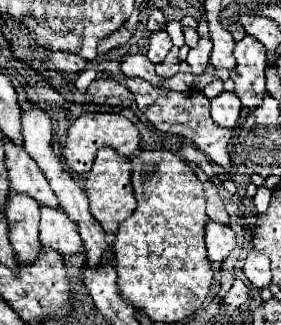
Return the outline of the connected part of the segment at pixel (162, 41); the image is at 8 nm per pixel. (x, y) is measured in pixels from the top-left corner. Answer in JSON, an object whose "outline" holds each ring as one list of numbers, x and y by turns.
{"outline":[[159,29,159,31,153,31,151,37,149,37,149,49,147,49,147,57,153,61,153,63,161,63,165,59,165,55,169,53,169,49,173,47,171,43,171,37,165,29]]}

